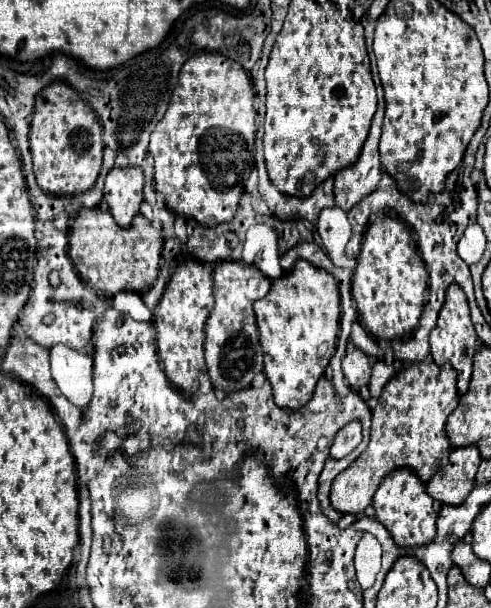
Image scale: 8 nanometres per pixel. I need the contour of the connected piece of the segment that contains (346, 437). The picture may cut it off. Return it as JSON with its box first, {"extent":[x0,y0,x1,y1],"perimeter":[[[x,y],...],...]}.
{"extent":[331,421,361,459],"perimeter":[[[351,421],[335,435],[335,441],[331,445],[331,457],[341,459],[341,457],[349,455],[359,443],[361,443],[361,423]]]}

